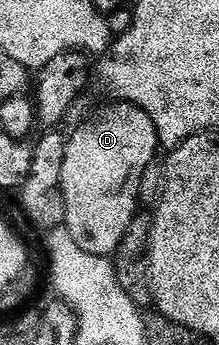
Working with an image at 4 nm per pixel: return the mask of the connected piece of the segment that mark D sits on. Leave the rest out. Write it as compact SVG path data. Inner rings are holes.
M116 100L113 103L113 106L106 107L101 114L93 113L82 125L71 131L66 160L62 164L62 192L66 204L64 226L83 250L105 256L115 255L119 251L132 219L138 213L142 176L157 161L156 150L161 149L154 120L150 120L150 116L142 112L142 108L138 108L133 102Z

